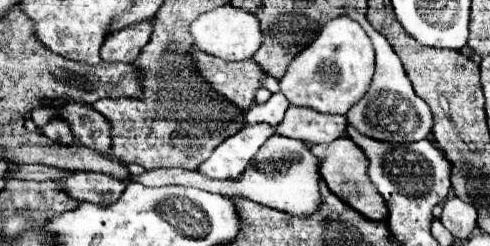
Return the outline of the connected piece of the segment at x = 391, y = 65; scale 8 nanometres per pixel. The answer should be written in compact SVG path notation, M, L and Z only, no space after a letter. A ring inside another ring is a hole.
M368 33L372 39L372 45L376 49L376 71L370 83L370 89L358 101L352 105L352 109L346 113L346 119L364 135L378 139L378 141L388 141L388 143L410 143L410 141L420 141L426 139L430 129L432 129L432 113L430 107L414 93L404 67L388 43L384 43L384 37L378 33Z

